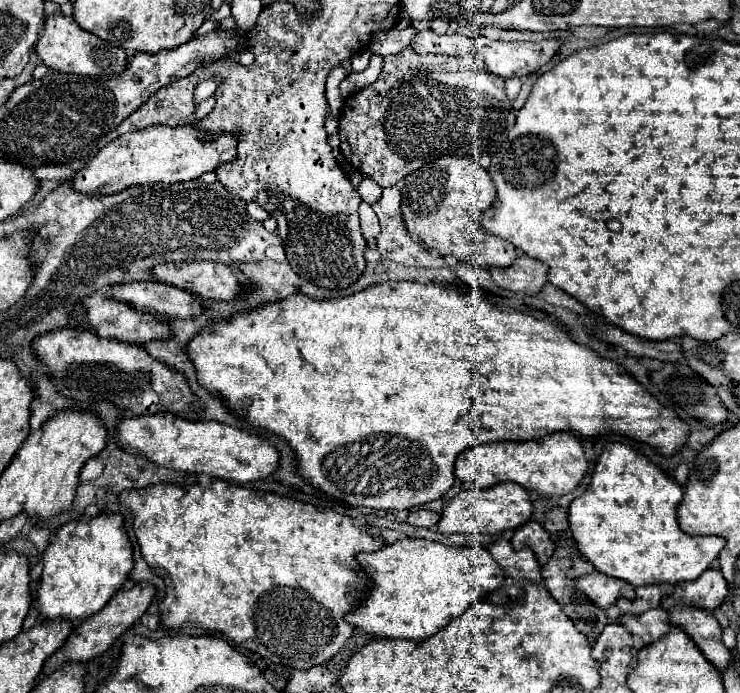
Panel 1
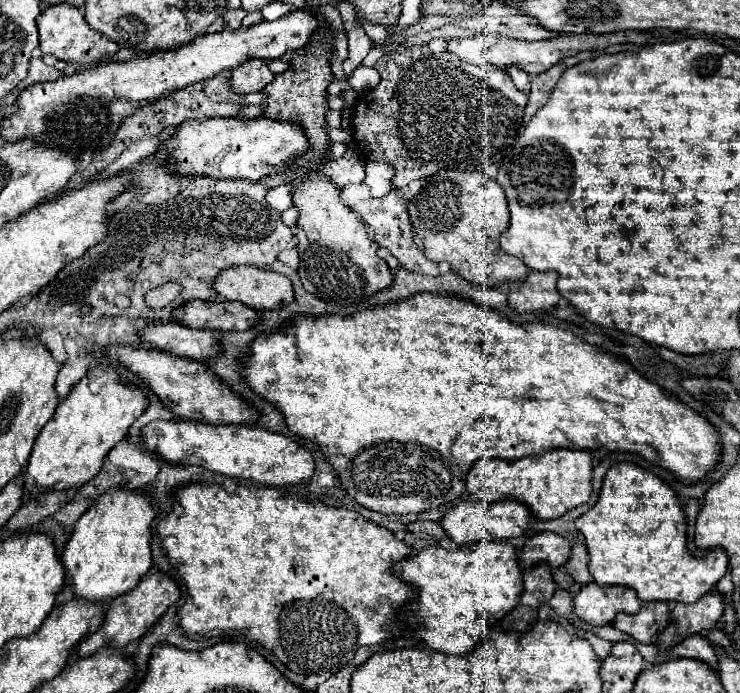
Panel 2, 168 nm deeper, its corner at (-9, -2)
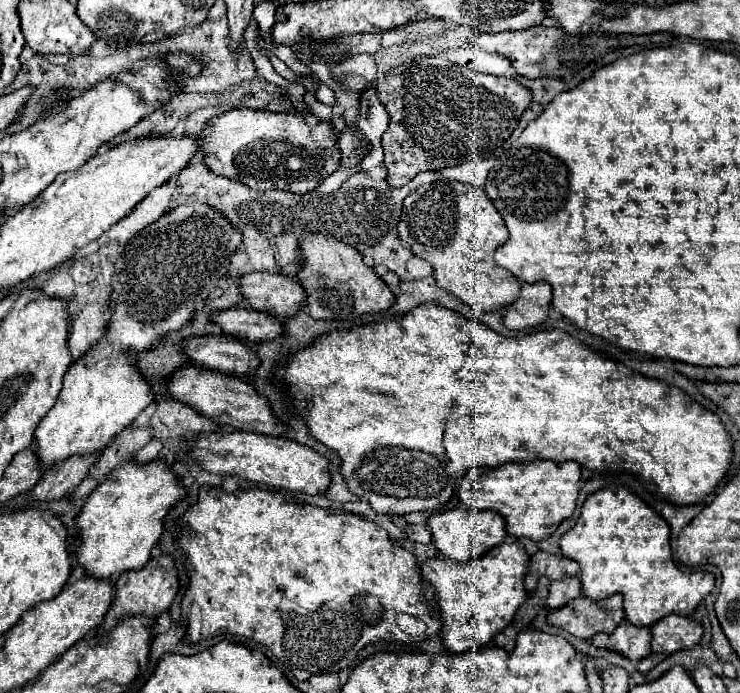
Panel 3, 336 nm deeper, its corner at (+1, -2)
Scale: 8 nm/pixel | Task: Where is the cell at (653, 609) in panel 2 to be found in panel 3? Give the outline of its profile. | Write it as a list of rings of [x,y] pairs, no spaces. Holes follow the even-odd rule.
[[[624,621],[612,635],[594,635],[592,645],[618,651],[630,661],[642,661],[650,655],[650,627],[634,627]]]

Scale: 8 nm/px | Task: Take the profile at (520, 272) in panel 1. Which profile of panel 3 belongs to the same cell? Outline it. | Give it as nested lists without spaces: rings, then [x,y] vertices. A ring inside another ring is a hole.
[[[548,283],[522,285],[520,297],[506,307],[504,325],[512,331],[522,331],[526,327],[542,325],[548,319],[552,303],[552,287]]]

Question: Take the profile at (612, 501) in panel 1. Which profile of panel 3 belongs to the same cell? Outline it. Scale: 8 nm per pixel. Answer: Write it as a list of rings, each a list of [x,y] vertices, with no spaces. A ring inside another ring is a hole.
[[[622,485],[592,493],[586,499],[576,525],[560,539],[560,549],[564,557],[580,565],[578,577],[582,583],[582,593],[592,601],[600,601],[614,593],[622,593],[626,619],[636,627],[650,627],[658,619],[670,613],[680,613],[682,617],[690,617],[700,605],[700,601],[712,593],[714,581],[716,581],[714,575],[708,571],[684,573],[676,567],[676,563],[672,561],[672,551],[670,551],[668,523],[662,517],[658,517],[658,513],[650,509],[640,497],[636,497]]]

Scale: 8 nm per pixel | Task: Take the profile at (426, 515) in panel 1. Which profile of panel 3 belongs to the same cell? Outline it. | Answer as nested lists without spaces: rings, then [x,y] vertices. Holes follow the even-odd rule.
[[[410,525],[410,527],[406,529],[406,537],[408,537],[410,541],[414,541],[414,543],[424,543],[424,545],[428,545],[428,543],[432,541],[430,531],[428,531],[426,527],[422,527],[422,525]]]

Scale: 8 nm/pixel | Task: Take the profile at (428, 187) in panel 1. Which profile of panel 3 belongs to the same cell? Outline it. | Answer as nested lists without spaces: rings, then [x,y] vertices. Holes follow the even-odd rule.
[[[460,181],[422,185],[406,197],[398,233],[416,257],[432,263],[438,287],[468,303],[474,311],[492,313],[518,299],[520,281],[494,263],[494,251],[508,241],[508,229],[482,189]]]

